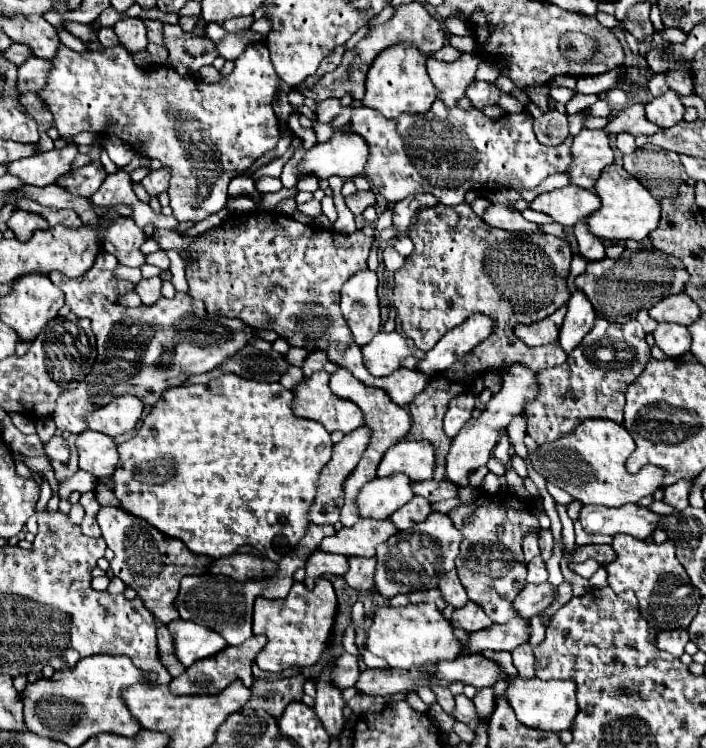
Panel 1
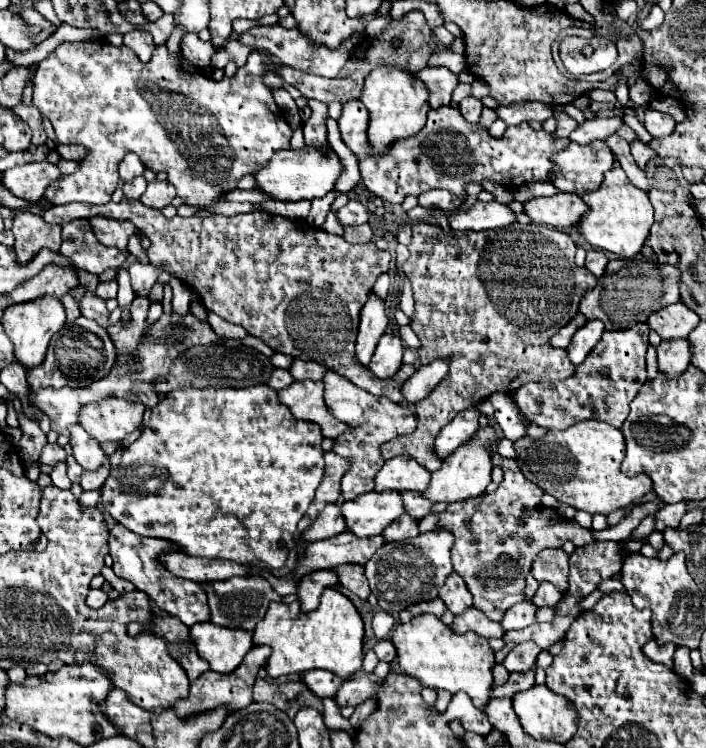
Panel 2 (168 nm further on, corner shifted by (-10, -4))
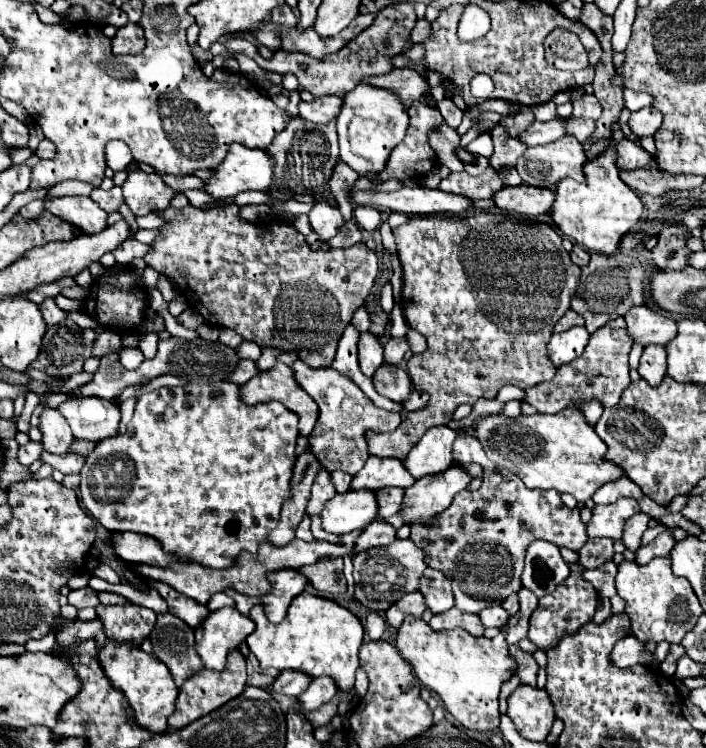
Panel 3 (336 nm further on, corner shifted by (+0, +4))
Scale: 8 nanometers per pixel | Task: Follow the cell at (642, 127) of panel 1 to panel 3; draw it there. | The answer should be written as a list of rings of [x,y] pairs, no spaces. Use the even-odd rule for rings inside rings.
[[[563,117],[551,119],[547,123],[535,121],[523,135],[519,135],[519,139],[525,139],[525,143],[529,143],[529,147],[547,145],[547,143],[561,139],[565,135],[565,127],[567,127],[567,119],[563,119]]]

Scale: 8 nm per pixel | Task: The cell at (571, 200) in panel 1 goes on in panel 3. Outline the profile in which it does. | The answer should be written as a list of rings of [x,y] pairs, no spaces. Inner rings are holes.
[[[531,185],[503,187],[503,191],[497,191],[493,201],[503,211],[511,211],[527,219],[535,219],[551,211],[551,205],[555,201],[555,191],[545,187],[531,187]]]

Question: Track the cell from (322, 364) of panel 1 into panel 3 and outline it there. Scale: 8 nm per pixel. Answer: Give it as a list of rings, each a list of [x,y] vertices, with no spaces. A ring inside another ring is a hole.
[[[273,347],[263,349],[263,355],[259,357],[257,367],[259,367],[261,371],[269,371],[271,367],[275,367],[277,361],[281,361],[281,355],[283,355],[283,353],[285,353],[285,351],[281,351],[281,349],[273,349]]]

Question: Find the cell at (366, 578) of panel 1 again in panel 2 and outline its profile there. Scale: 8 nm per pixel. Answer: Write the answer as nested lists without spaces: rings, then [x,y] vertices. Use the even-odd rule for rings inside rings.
[[[343,565],[343,567],[335,567],[333,571],[337,573],[337,579],[339,579],[341,587],[349,589],[351,593],[355,593],[361,599],[369,597],[371,591],[369,591],[367,579],[363,575],[363,567],[359,567],[359,565]]]

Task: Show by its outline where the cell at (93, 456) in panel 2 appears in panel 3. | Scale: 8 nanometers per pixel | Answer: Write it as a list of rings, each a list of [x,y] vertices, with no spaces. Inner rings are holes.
[[[49,409],[41,413],[39,431],[43,433],[41,441],[43,441],[45,451],[55,453],[55,455],[67,455],[71,449],[71,443],[75,441],[67,419],[57,409]]]

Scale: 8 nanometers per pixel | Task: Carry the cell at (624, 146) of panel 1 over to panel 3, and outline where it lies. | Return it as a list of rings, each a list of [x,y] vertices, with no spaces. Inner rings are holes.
[[[623,139],[617,147],[617,165],[625,167],[625,169],[641,169],[641,167],[647,167],[653,157],[637,143],[637,141],[631,141],[631,139]]]

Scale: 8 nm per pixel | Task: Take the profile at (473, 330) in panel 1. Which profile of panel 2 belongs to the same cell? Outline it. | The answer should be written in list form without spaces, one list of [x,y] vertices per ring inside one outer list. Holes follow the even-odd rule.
[[[437,359],[431,365],[419,367],[415,371],[415,375],[411,379],[407,379],[407,383],[401,385],[401,393],[403,393],[405,401],[415,405],[421,399],[425,399],[433,391],[433,387],[447,375],[447,367],[449,367],[449,361],[445,361],[445,359]]]

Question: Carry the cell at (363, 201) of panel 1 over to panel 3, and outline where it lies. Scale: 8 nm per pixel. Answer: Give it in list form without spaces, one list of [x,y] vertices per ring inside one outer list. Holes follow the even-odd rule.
[[[321,197],[315,201],[313,209],[309,211],[309,221],[311,221],[311,227],[319,233],[319,239],[329,241],[343,225],[343,215],[337,207],[329,205],[329,201]]]

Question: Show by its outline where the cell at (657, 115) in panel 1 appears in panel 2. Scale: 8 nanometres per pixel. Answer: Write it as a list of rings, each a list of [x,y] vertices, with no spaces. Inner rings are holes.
[[[645,111],[645,129],[653,137],[667,137],[675,129],[675,121],[669,115],[663,115],[659,111]]]

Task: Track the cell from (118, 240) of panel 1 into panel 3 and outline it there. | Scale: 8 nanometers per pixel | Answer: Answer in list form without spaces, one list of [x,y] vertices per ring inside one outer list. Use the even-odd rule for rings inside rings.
[[[59,197],[59,199],[45,199],[45,209],[53,215],[77,225],[83,233],[99,233],[107,227],[107,213],[99,209],[95,201],[89,197]]]

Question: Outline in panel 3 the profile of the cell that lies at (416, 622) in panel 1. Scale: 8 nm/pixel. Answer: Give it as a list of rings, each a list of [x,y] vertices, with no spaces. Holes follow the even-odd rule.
[[[405,615],[395,635],[395,647],[413,667],[423,687],[435,691],[443,699],[447,711],[463,727],[475,731],[493,731],[499,727],[499,689],[501,683],[511,677],[515,667],[513,659],[509,659],[505,631],[493,639],[473,637],[461,627],[451,631],[433,631],[423,619]]]

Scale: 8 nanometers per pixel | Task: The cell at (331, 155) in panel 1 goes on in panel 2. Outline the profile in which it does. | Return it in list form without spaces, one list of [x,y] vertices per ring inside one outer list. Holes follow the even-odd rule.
[[[303,147],[303,149],[277,151],[271,163],[265,163],[253,177],[257,181],[257,189],[269,197],[279,201],[301,201],[301,199],[323,197],[329,191],[333,191],[333,183],[341,175],[341,171],[343,167],[333,151],[329,151],[329,155],[325,157],[321,151],[313,147]]]

